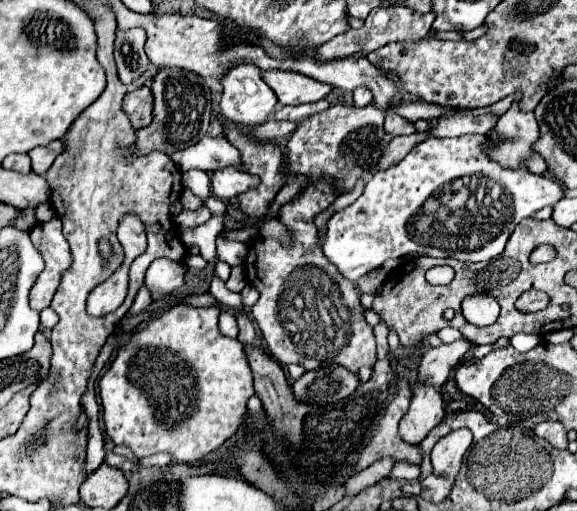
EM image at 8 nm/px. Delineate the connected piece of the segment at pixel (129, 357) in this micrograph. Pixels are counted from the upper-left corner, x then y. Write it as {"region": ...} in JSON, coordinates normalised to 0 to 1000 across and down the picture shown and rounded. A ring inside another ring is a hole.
{"region":[[[296,601],[279,620],[262,624],[251,644],[234,648],[224,671],[203,683],[189,726],[172,742],[182,847],[199,871],[220,871],[237,898],[293,886],[303,906],[338,910],[407,847],[425,812],[425,789],[442,769],[438,734],[421,675],[380,648],[380,613],[380,601]],[[293,808],[303,808],[303,820],[310,816],[307,828],[289,828]]]}

